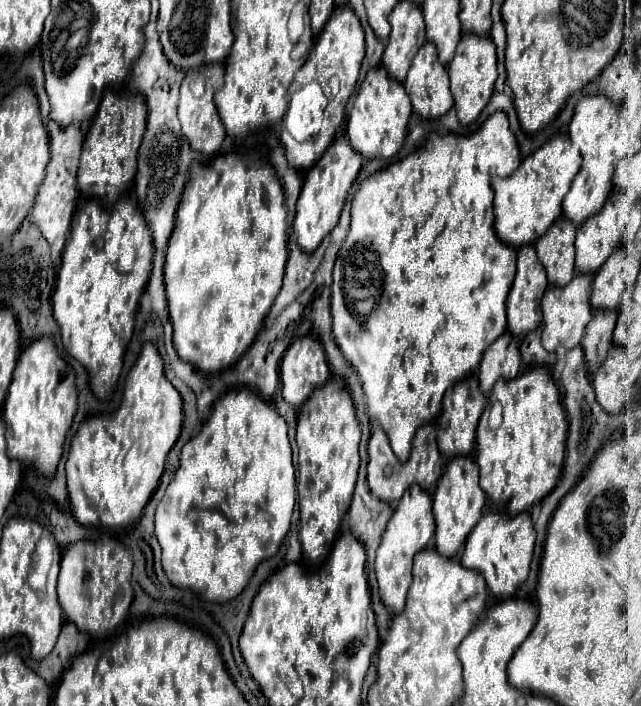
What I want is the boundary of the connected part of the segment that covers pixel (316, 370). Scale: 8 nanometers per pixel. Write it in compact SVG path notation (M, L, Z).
M297 337L283 355L279 377L283 399L295 407L309 397L313 387L323 385L329 379L329 365L319 339Z

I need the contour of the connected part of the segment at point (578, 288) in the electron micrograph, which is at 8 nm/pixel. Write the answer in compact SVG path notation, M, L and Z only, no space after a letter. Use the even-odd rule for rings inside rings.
M575 273L573 281L567 283L565 287L555 287L549 285L545 295L543 295L543 331L541 331L541 339L543 339L543 347L549 353L557 353L561 349L569 351L573 347L577 347L585 335L585 327L591 319L591 285L593 285L595 275L593 273Z

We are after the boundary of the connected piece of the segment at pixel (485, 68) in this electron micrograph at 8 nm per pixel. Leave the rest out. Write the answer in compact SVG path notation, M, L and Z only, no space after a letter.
M473 33L463 35L457 45L455 57L447 69L449 69L449 79L451 79L451 93L455 97L457 117L463 125L469 125L487 105L493 93L495 79L497 79L497 53L495 53L495 45L491 37L479 37Z

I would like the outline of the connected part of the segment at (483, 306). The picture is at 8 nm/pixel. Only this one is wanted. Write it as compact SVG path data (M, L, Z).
M497 111L497 113L493 113L493 115L491 115L491 117L483 123L483 127L481 127L479 131L475 131L473 135L455 135L455 133L447 133L447 135L431 135L431 137L425 141L425 145L423 145L423 147L419 147L419 149L415 149L413 153L409 153L409 155L407 155L403 161L399 161L397 165L389 165L385 171L377 171L377 173L373 173L371 177L367 177L367 179L359 185L357 193L353 195L353 205L351 205L351 227L349 227L347 239L345 239L345 243L343 243L343 247L341 247L339 255L337 255L335 269L333 269L333 285L331 285L333 337L335 337L335 343L339 345L339 349L343 351L345 359L347 359L347 361L355 367L355 371L359 373L359 379L361 379L361 383L363 383L363 391L365 391L365 401L367 401L367 415L371 417L371 421L377 421L377 423L383 427L383 431L385 431L385 433L387 433L387 437L389 437L391 449L393 449L395 457L397 457L401 463L409 457L409 451L411 451L411 441L413 441L415 431L417 431L421 425L429 423L429 421L431 421L431 419L439 413L439 409L441 409L441 399L443 399L445 391L447 391L449 387L453 387L453 383L457 383L457 379L461 379L461 375L469 375L469 371L475 371L475 369L479 367L481 355L485 353L485 347L489 347L489 345L491 345L491 343L493 343L499 335L503 335L503 333L507 331L507 327L505 327L505 295L509 293L509 287L511 287L511 283L513 283L513 263L515 263L515 257L517 257L517 255L515 255L515 249L513 249L513 247L509 247L509 245L501 243L501 239L497 239L497 233L495 233L494 229L494 215L491 211L491 209L493 209L491 177L493 177L493 175L497 175L497 177L507 177L507 175L511 175L511 173L519 167L519 163L521 163L521 155L519 155L517 141L515 141L515 137L513 137L511 129L509 129L507 115L505 115L503 111Z

